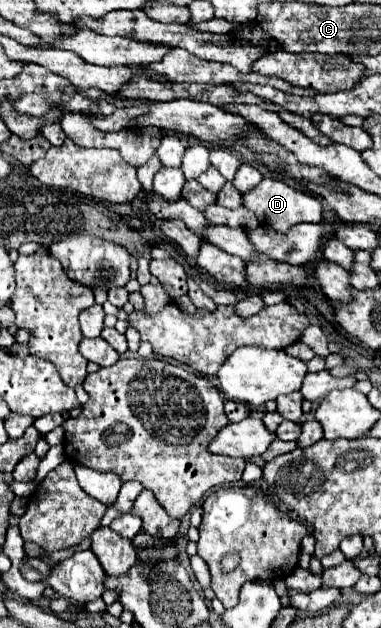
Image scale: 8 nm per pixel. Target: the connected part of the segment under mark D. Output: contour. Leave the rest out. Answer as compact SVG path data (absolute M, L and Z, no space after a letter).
M263 178L253 190L243 194L243 206L249 208L261 224L271 226L275 230L289 230L291 226L301 222L321 222L321 202L303 190L291 188L283 180Z

